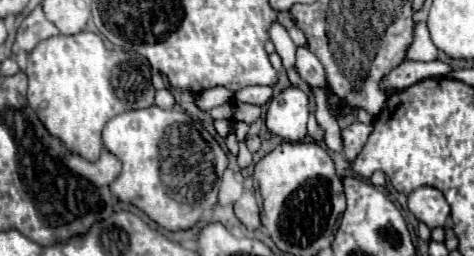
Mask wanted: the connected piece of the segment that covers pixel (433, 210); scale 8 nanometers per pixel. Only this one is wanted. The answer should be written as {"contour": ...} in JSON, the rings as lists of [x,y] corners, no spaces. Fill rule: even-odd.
{"contour":[[[420,186],[408,196],[408,210],[422,222],[428,224],[428,228],[444,226],[450,216],[450,206],[444,198],[444,194],[438,188]]]}

